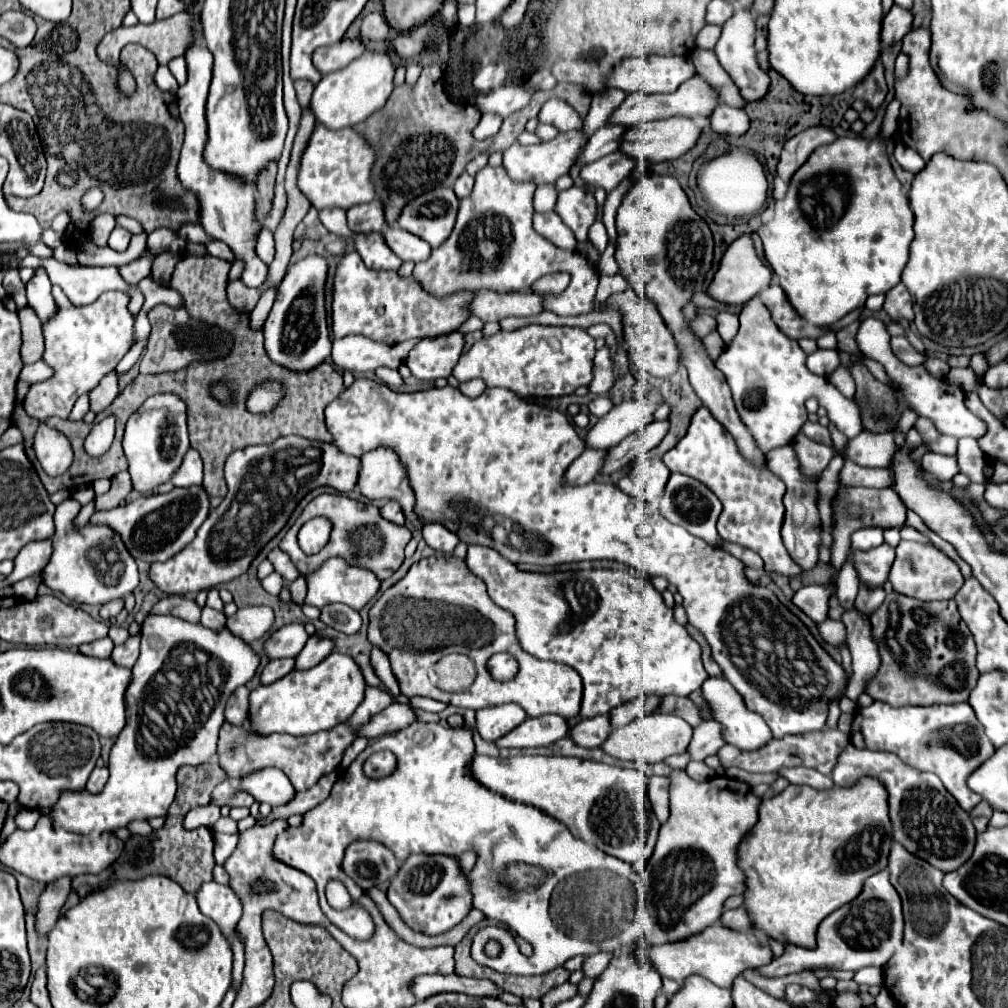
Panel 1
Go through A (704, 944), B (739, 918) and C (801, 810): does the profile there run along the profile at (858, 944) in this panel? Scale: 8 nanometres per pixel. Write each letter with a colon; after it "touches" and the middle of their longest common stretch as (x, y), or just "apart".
A: touches (765, 963)
B: apart
C: touches (832, 912)

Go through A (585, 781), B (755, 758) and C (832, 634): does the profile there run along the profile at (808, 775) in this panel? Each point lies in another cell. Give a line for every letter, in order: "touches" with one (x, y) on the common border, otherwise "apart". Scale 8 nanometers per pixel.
A: apart
B: touches (805, 767)
C: apart

